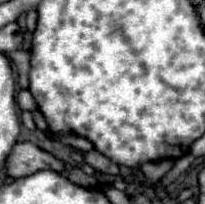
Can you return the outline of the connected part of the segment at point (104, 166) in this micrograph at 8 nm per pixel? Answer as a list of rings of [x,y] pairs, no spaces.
[[[91,149],[91,151],[85,155],[85,161],[87,161],[93,169],[97,169],[97,171],[101,171],[101,173],[111,173],[111,175],[117,175],[117,173],[119,173],[119,165],[115,165],[109,157],[105,157],[103,153],[99,153],[97,149]]]

